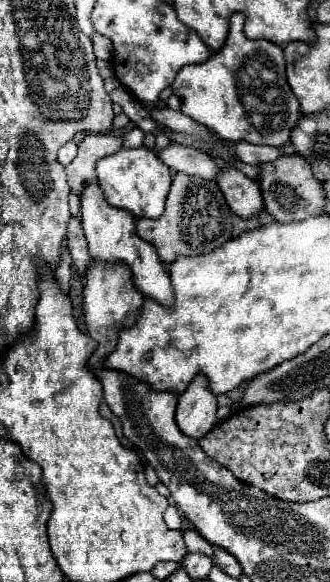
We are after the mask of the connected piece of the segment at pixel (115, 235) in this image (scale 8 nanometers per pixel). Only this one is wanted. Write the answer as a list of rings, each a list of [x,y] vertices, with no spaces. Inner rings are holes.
[[[98,181],[88,183],[82,189],[82,195],[80,195],[80,215],[82,215],[80,221],[82,221],[84,235],[88,239],[88,247],[90,247],[92,259],[124,261],[132,269],[134,285],[136,285],[136,289],[144,297],[150,297],[150,299],[158,301],[164,307],[170,307],[170,303],[174,303],[174,293],[172,293],[170,277],[166,273],[166,267],[158,261],[156,249],[148,241],[142,241],[134,233],[134,217],[130,213],[126,213],[124,209],[116,209],[116,207],[112,207],[106,201]]]

